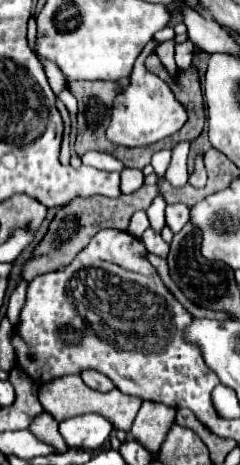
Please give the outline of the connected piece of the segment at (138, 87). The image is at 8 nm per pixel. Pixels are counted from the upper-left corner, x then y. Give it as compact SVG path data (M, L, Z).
M151 40L147 44L143 54L135 62L135 68L131 72L131 84L121 94L117 94L117 98L115 98L115 103L111 109L111 122L106 130L106 137L109 140L117 140L117 144L125 144L123 140L129 140L131 146L155 144L155 142L175 134L187 120L185 108L177 102L177 98L173 96L169 86L159 76L151 74L145 68L145 64L143 64L145 58L153 52L155 44L157 44L155 40Z

